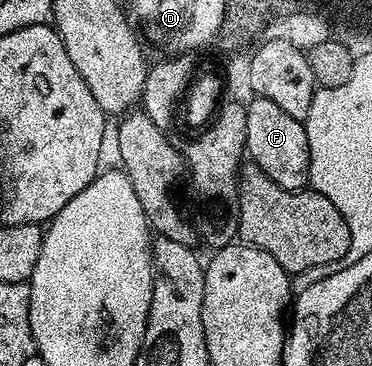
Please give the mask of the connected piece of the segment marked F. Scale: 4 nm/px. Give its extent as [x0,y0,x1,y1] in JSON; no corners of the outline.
[246,96,310,188]

